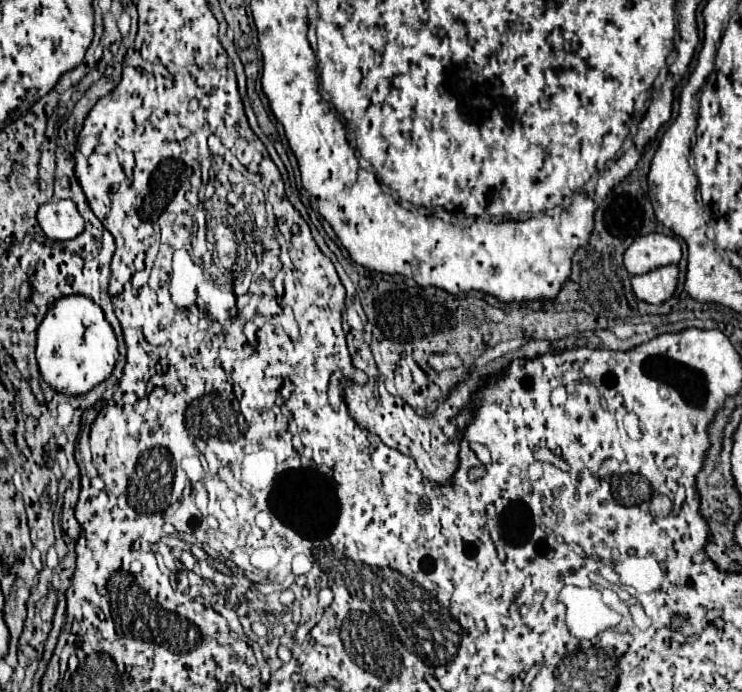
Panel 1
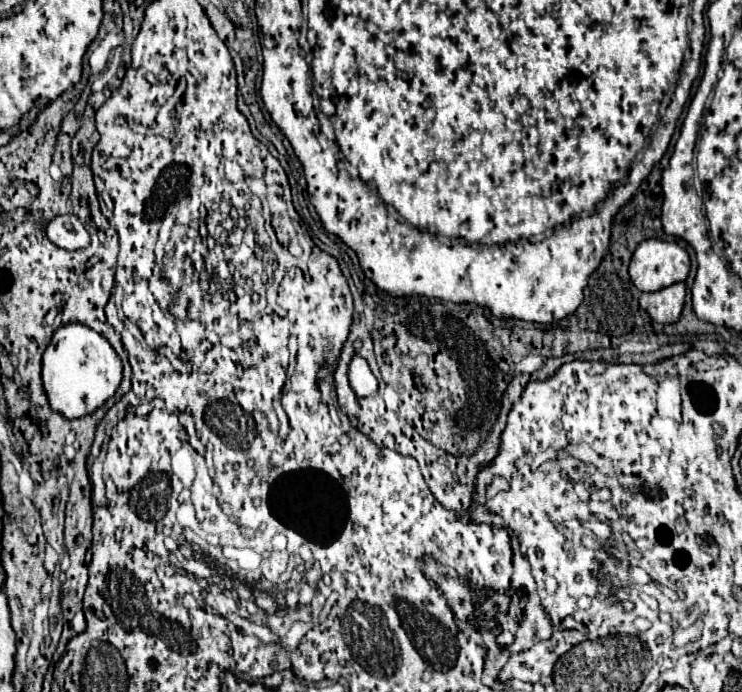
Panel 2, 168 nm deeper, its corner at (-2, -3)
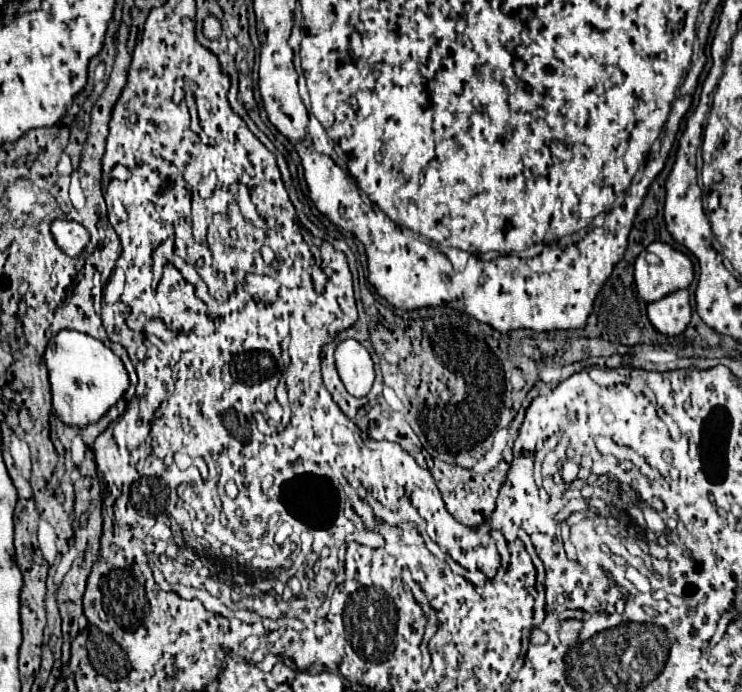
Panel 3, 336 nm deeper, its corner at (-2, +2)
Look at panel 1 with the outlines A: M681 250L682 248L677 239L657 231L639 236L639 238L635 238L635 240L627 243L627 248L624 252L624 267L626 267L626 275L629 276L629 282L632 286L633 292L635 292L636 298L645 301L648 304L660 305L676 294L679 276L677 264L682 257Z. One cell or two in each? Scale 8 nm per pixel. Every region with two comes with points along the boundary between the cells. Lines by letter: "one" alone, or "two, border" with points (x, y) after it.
A: two, border (676, 265), (674, 263), (667, 263), (647, 272), (632, 274), (629, 277)

